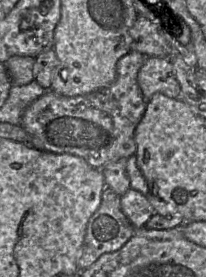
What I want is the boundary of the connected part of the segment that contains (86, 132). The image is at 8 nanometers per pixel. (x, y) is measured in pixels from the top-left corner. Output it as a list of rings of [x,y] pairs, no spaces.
[[[130,51],[118,60],[114,82],[98,91],[66,97],[47,90],[24,111],[20,126],[31,138],[30,146],[57,154],[71,154],[83,158],[94,168],[135,155],[134,134],[146,108],[138,85],[138,72],[146,56]]]

